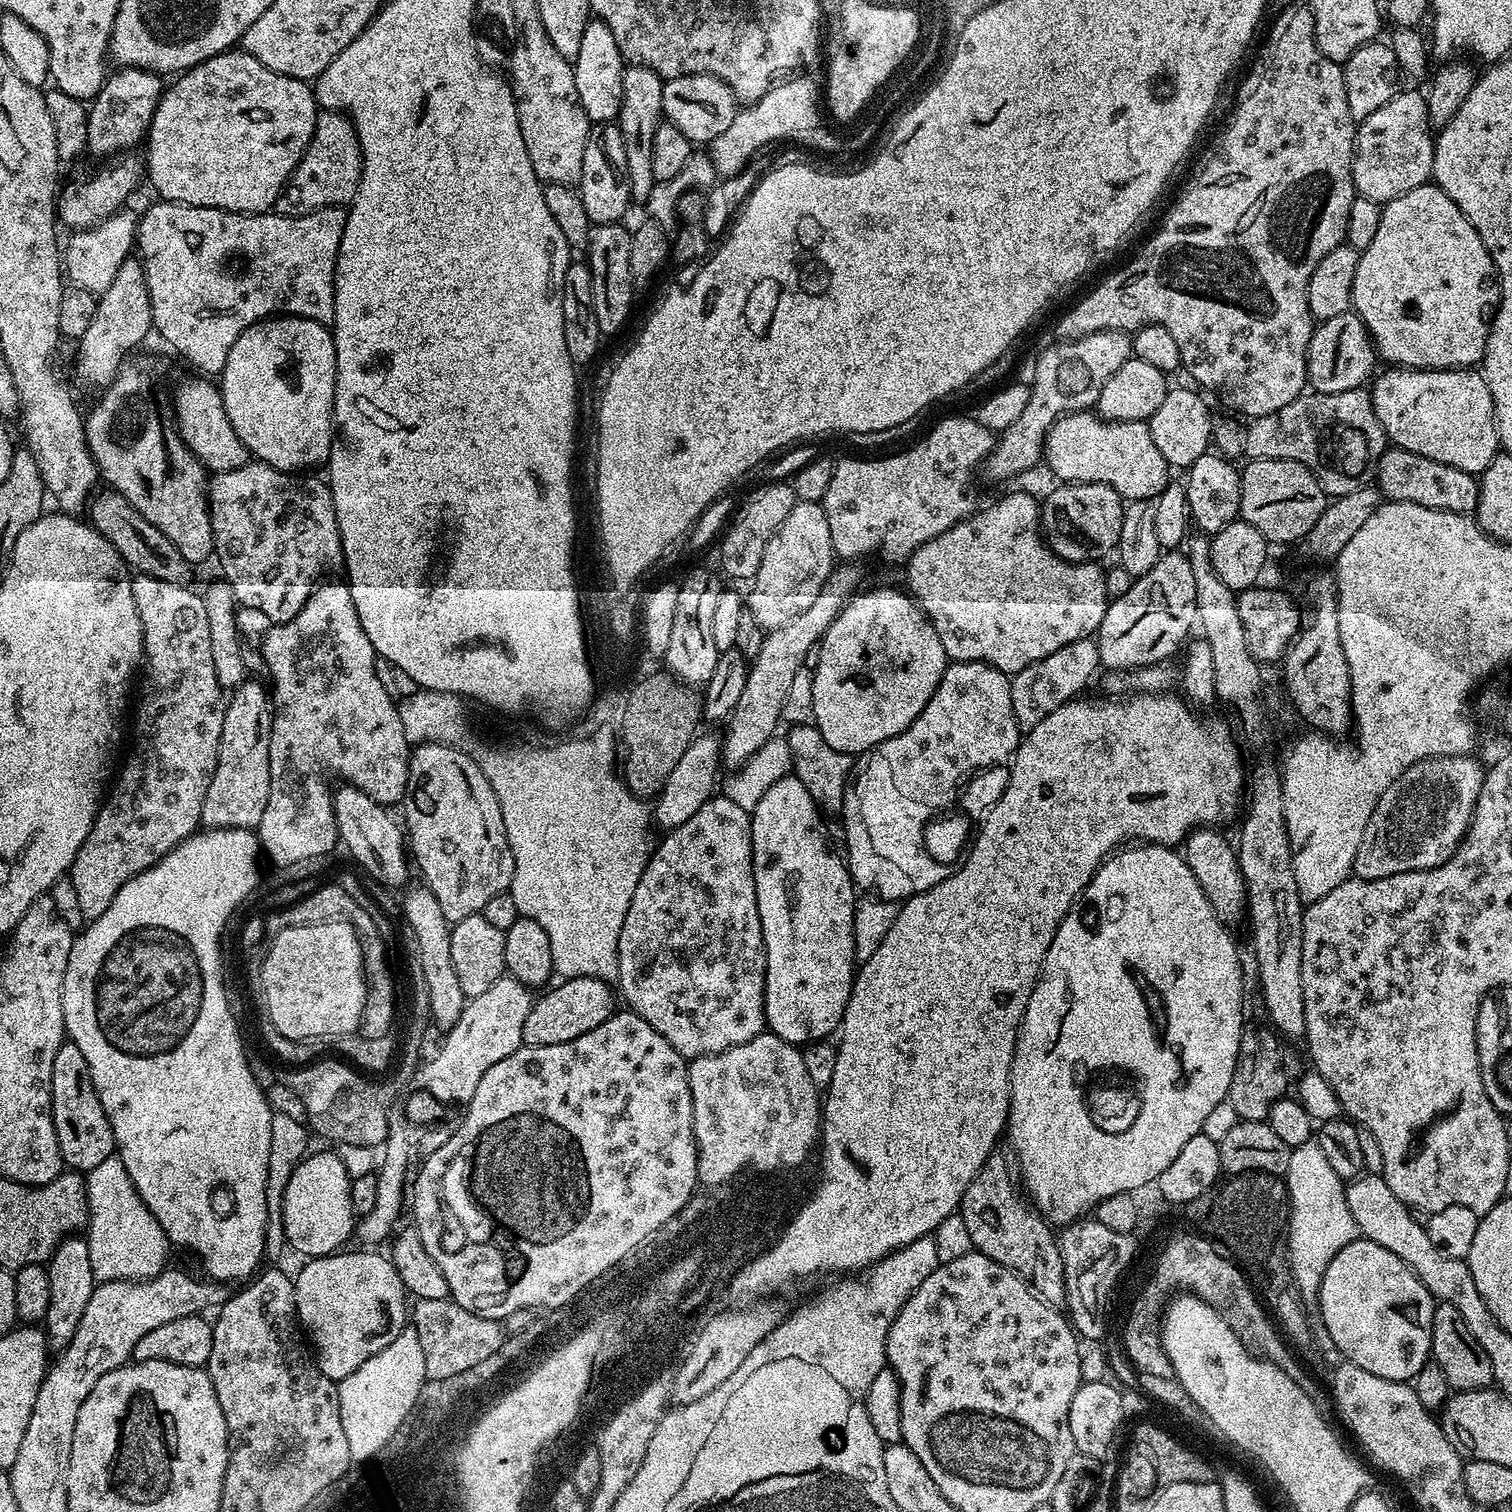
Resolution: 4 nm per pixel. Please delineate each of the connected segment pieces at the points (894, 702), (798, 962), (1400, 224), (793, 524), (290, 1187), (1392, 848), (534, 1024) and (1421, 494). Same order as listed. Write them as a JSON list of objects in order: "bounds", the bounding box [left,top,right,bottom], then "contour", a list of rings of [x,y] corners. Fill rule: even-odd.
[{"bounds":[814,591,949,754],"contour":[[[861,591],[834,618],[815,653],[814,723],[834,750],[857,754],[902,734],[938,690],[949,658],[938,630],[907,591]]]},{"bounds":[752,774,858,1046],"contour":[[[789,774],[758,801],[752,818],[752,869],[766,946],[766,986],[764,987],[764,1022],[767,1031],[787,1044],[805,1046],[835,1033],[844,1019],[846,1002],[852,993],[852,981],[858,964],[854,950],[854,910],[858,889],[852,883],[847,863],[828,849],[825,817],[810,798],[810,790],[794,774]]]},{"bounds":[1352,182,1494,368],"contour":[[[1429,182],[1394,198],[1389,204],[1383,205],[1378,222],[1378,231],[1374,233],[1374,242],[1360,252],[1358,274],[1354,274],[1352,287],[1352,308],[1360,313],[1362,322],[1372,336],[1372,343],[1381,361],[1385,365],[1399,366],[1402,368],[1472,368],[1479,365],[1484,359],[1484,347],[1488,341],[1488,326],[1494,315],[1494,269],[1492,259],[1482,242],[1478,238],[1478,230],[1470,226],[1470,222],[1458,210],[1458,206],[1435,183]]]},{"bounds":[746,502,833,630],"contour":[[[797,502],[762,550],[758,574],[750,582],[752,589],[746,592],[746,608],[764,630],[786,626],[798,614],[810,610],[833,567],[830,522],[826,522],[823,503]]]},{"bounds":[282,1151,354,1258],"contour":[[[335,1151],[316,1152],[305,1155],[290,1174],[286,1182],[284,1197],[282,1198],[282,1222],[284,1223],[284,1239],[287,1247],[301,1252],[304,1258],[318,1256],[331,1256],[333,1252],[339,1252],[345,1247],[344,1244],[354,1236],[354,1213],[350,1206],[350,1186],[352,1181],[349,1177],[342,1158]]]},{"bounds":[1352,754,1485,880],"contour":[[[1472,754],[1466,756],[1432,756],[1429,760],[1419,760],[1411,764],[1411,766],[1385,790],[1382,794],[1382,798],[1378,798],[1378,806],[1374,806],[1374,810],[1370,814],[1370,822],[1366,826],[1366,834],[1362,834],[1362,842],[1358,846],[1358,854],[1352,863],[1355,879],[1377,880],[1378,878],[1386,878],[1387,876],[1402,874],[1403,872],[1424,872],[1428,868],[1442,866],[1455,854],[1458,850],[1458,846],[1468,834],[1468,827],[1472,824],[1472,815],[1476,809],[1476,803],[1478,802],[1478,794],[1484,786],[1485,765],[1480,765],[1474,757],[1475,755]]]},{"bounds":[521,978,618,1048],"contour":[[[574,978],[561,979],[559,983],[557,988],[549,987],[540,994],[545,996],[537,995],[532,1001],[532,1008],[526,1015],[521,1036],[523,1043],[529,1048],[574,1042],[574,1038],[582,1038],[582,1034],[594,1030],[594,1026],[602,1026],[602,1022],[606,1022],[606,1018],[610,1018],[613,1012],[617,1011],[618,1000],[614,992],[612,997],[612,992],[608,989],[611,988],[609,981],[598,978]]]},{"bounds":[1374,446,1480,513],"contour":[[[1395,446],[1389,447],[1382,454],[1374,480],[1385,501],[1410,502],[1443,512],[1475,513],[1480,493],[1480,481],[1473,473],[1446,466],[1442,462],[1434,462],[1430,458],[1422,458]]]}]

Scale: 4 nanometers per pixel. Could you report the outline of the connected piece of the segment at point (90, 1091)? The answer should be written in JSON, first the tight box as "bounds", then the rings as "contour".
{"bounds":[52,1042,116,1174],"contour":[[[71,1042],[61,1044],[58,1054],[54,1054],[52,1121],[60,1147],[60,1159],[67,1167],[68,1164],[72,1167],[69,1169],[87,1174],[94,1170],[94,1166],[98,1166],[115,1153],[116,1139],[106,1118],[106,1110],[102,1110],[102,1102],[94,1090],[90,1066],[86,1066],[82,1050],[78,1050],[78,1046]]]}

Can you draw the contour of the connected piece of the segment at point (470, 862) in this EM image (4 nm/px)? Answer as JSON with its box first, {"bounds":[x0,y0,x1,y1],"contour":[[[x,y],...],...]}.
{"bounds":[402,743,514,921],"contour":[[[417,743],[408,757],[408,790],[402,801],[403,808],[406,840],[415,867],[416,864],[420,867],[423,883],[438,898],[438,906],[442,906],[442,914],[446,914],[448,921],[481,915],[494,894],[511,889],[514,854],[506,838],[498,798],[485,775],[462,750],[449,744]]]}

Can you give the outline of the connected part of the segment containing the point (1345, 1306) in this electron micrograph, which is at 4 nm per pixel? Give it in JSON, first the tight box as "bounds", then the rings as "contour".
{"bounds":[1318,1238,1437,1382],"contour":[[[1367,1238],[1351,1240],[1349,1244],[1342,1246],[1342,1250],[1338,1250],[1338,1254],[1334,1254],[1330,1266],[1326,1266],[1326,1274],[1322,1278],[1322,1286],[1318,1297],[1319,1319],[1326,1326],[1326,1330],[1330,1330],[1330,1338],[1334,1338],[1337,1353],[1347,1363],[1362,1366],[1362,1370],[1370,1370],[1370,1374],[1378,1374],[1378,1378],[1399,1380],[1401,1382],[1411,1381],[1412,1377],[1418,1374],[1418,1370],[1422,1370],[1422,1366],[1429,1363],[1432,1355],[1432,1319],[1434,1318],[1436,1306],[1437,1301],[1433,1299],[1431,1293],[1428,1292],[1426,1286],[1423,1285],[1423,1282],[1419,1280],[1415,1273],[1404,1264],[1402,1258],[1396,1257],[1390,1250],[1384,1249]]]}

